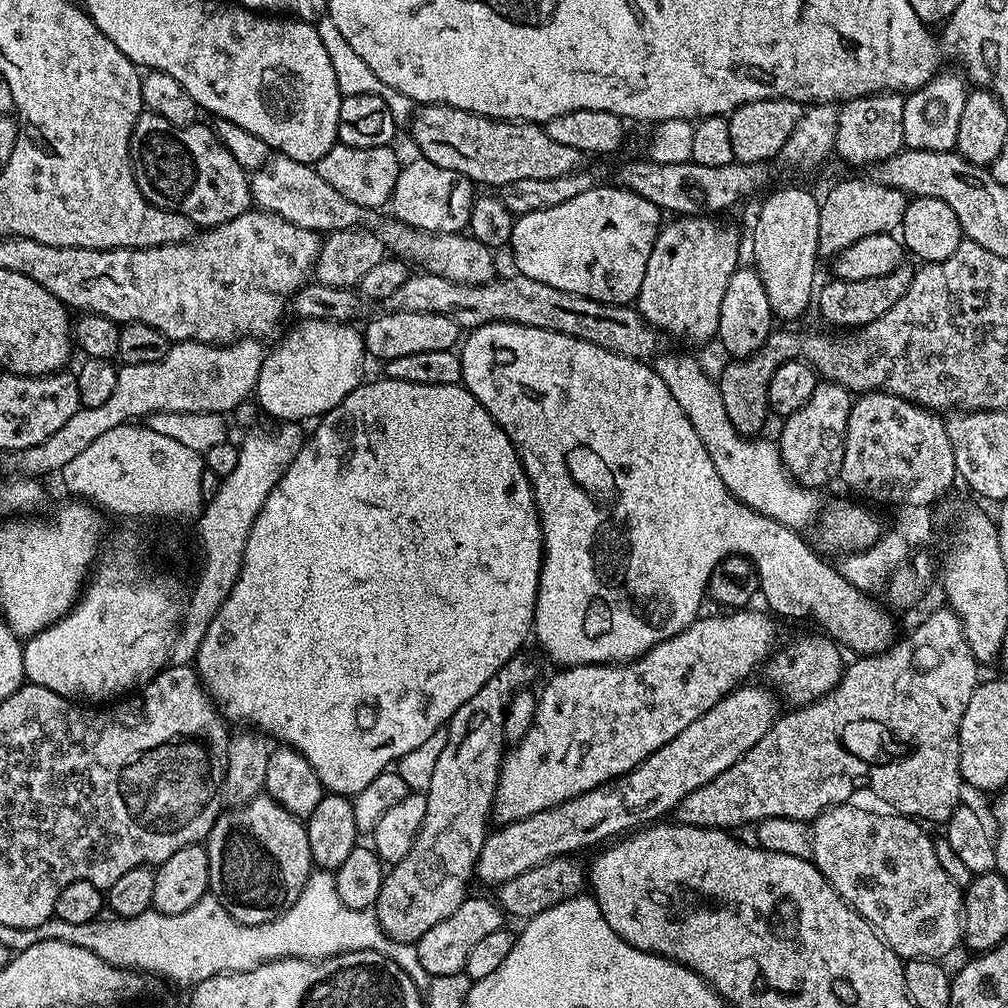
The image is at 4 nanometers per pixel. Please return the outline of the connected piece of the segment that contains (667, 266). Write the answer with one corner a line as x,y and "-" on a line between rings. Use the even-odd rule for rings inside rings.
708,214
669,220
650,250
650,262
646,262
646,275
634,307
657,333
669,332
680,340
713,339
726,286
741,263
740,236
730,225
719,224
719,219

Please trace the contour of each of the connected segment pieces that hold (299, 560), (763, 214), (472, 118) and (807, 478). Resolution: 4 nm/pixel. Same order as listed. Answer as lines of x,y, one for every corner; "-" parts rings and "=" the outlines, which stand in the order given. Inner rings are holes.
379,378
373,384
363,382
358,385
352,393
346,395
333,409
319,417
316,433
309,435
301,446
300,453
289,462
288,468
281,475
280,480
270,490
269,496
262,504
258,511
258,516
250,527
250,534
246,540
245,556
241,566
241,573
238,574
238,580
234,584
233,590
230,591
229,597
222,603
221,609
218,610
217,617
210,623
210,628
198,648
194,667
200,673
200,679
204,681
204,688
212,697
213,704
220,709
220,715
225,721
241,720
242,725
251,726
259,730
264,736
271,738
276,742
283,742
287,747
294,749
301,756
310,762
314,768
314,773
321,780
321,785
329,793
338,796
347,796
353,798
362,790
374,782
393,762
402,759
410,750
415,750
422,746
422,742
434,734
435,731
443,729
448,723
448,719
456,713
458,706
462,702
469,701
470,698
477,694
478,690
486,682
493,678
498,670
502,669
506,663
510,662
512,656
521,651
524,639
529,639
532,632
532,623
534,622
534,606
536,605
536,595
538,594
538,582
540,581
540,563
544,560
544,535
540,529
540,515
536,509
536,503
532,497
532,487
528,481
528,475
524,472
522,462
510,442
506,438
503,430
496,425
494,418
470,394
463,383
451,384
450,386
418,386
418,382
398,382
387,378
=
780,188
772,192
764,200
760,213
756,216
756,225
752,228
752,260
756,273
762,278
762,286
766,286
766,298
770,298
772,315
777,321
796,320
808,304
813,303
816,284
816,260
821,259
818,242
818,214
820,200
812,197
804,188
=
425,104
415,109
412,116
412,140
420,147
419,155
425,160
434,162
434,166
442,166
446,170
454,170
462,174
473,185
493,184
499,186
518,182
522,178
562,178
571,172
581,171
585,153
574,150
570,146
558,146
550,134
546,134
543,126
531,122
514,120
493,120
490,116
480,116
476,112
458,110
445,104
=
831,382
817,383
810,402
802,410
783,417
778,447
785,470
803,488
824,490
842,470
842,454
846,446
846,426
852,409
853,393
840,384

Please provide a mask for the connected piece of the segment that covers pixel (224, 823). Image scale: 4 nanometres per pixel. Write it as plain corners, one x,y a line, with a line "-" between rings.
267,794
256,796
235,810
225,811
214,822
206,847
210,858
208,887
211,895
216,896
218,902
222,902
224,909
240,924
265,924
278,918
287,908
294,906
294,902
298,902
314,871
305,821
288,813

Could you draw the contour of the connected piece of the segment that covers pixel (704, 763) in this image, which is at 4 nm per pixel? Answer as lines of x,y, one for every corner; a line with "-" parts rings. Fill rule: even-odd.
737,686
729,696
706,710
702,718
690,722
678,738
650,754
650,758
643,760
625,776
578,794
558,806
530,814
530,818
489,831
476,863
475,879
499,886
534,867
542,866
548,860
567,857
583,848
595,849
613,838
663,821
667,812
668,815
675,813
682,798
718,778
722,770
730,770
730,766
745,756
778,719
777,697
767,687
744,687
748,686

